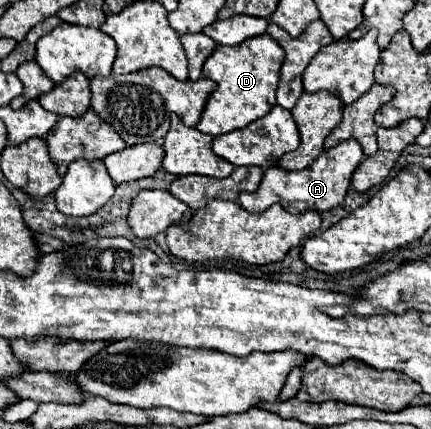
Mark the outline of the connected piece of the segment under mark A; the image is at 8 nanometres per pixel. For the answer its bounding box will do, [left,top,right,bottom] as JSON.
[238,139,364,213]

